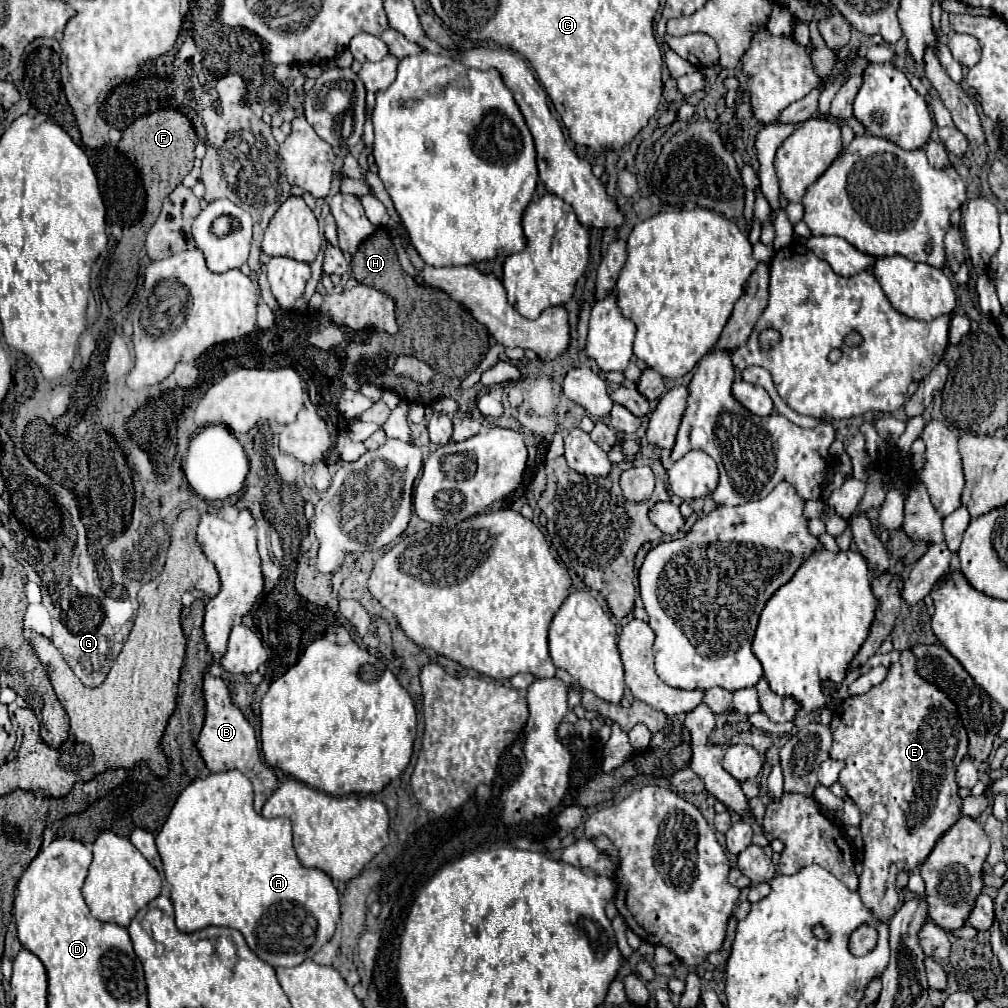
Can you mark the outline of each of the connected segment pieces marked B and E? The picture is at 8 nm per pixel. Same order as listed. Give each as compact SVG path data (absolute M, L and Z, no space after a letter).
M205 674L203 692L205 692L207 714L205 714L203 730L201 730L199 740L197 740L197 750L201 752L205 764L207 764L207 768L211 772L225 772L225 770L237 768L239 772L243 772L251 780L253 790L255 790L255 812L259 814L263 804L265 804L265 800L277 788L275 772L261 760L261 754L259 754L259 748L257 748L257 738L255 738L255 730L245 720L241 710L237 706L233 706L225 682L221 678Z
M905 650L899 662L889 668L887 678L871 688L867 694L851 696L833 710L833 754L831 758L843 762L839 782L847 788L849 798L861 810L863 832L863 874L859 878L859 894L867 908L875 912L879 920L889 920L899 904L895 876L899 870L913 870L919 866L935 842L959 820L961 796L955 782L955 770L967 756L967 732L959 720L955 704L939 692L933 684L917 676L915 656Z

